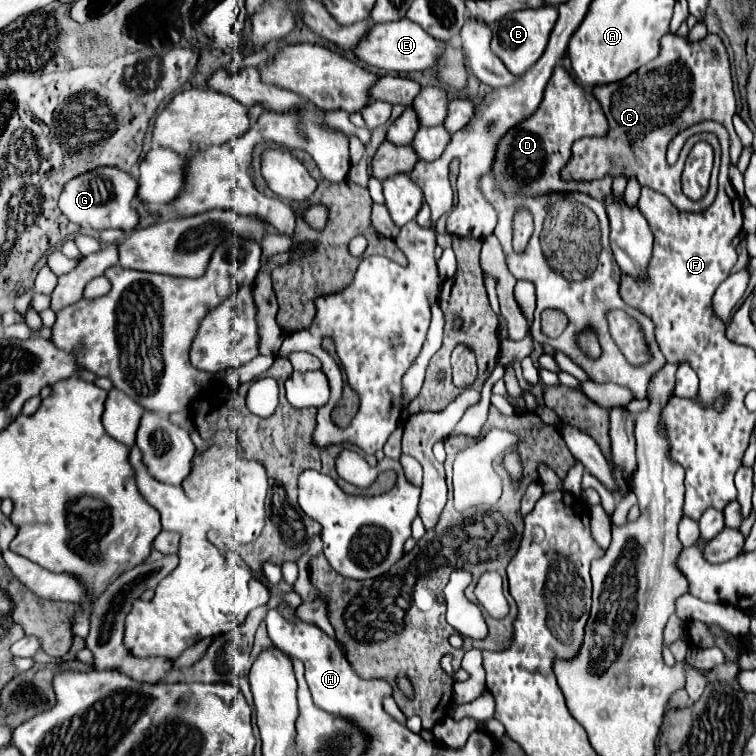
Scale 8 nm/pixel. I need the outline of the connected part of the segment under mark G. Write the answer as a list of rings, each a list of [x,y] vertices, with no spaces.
[[[99,166],[91,172],[79,174],[77,178],[69,180],[63,186],[63,192],[59,196],[59,210],[71,222],[75,222],[83,228],[133,230],[139,220],[137,212],[133,212],[133,208],[131,208],[135,194],[137,194],[137,182],[133,180],[131,174],[127,174],[115,166]]]

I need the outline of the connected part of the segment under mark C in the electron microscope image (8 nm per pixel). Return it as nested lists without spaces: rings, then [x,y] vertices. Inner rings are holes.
[[[665,34],[661,38],[661,54],[633,72],[627,80],[619,84],[605,84],[593,88],[591,92],[595,100],[601,104],[603,114],[609,120],[609,132],[597,140],[577,140],[571,148],[571,158],[567,166],[561,170],[563,180],[567,182],[593,182],[603,176],[625,176],[627,180],[637,178],[641,186],[647,186],[655,192],[661,192],[671,200],[671,204],[681,212],[703,212],[715,200],[718,189],[719,158],[721,146],[715,134],[703,132],[691,136],[680,156],[673,166],[667,164],[665,152],[669,138],[679,134],[681,130],[689,128],[695,122],[715,120],[723,122],[731,132],[731,160],[737,166],[743,144],[733,128],[733,114],[737,110],[737,100],[733,92],[733,76],[727,50],[717,34],[707,34],[703,40],[689,42],[687,36],[679,34]],[[697,142],[709,142],[715,150],[715,166],[713,166],[709,187],[705,198],[693,202],[681,192],[681,172],[689,150]]]

